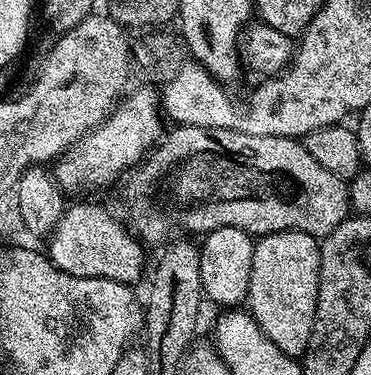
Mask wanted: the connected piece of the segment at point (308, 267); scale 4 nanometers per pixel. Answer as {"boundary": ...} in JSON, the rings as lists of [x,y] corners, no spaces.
{"boundary":[[[287,229],[263,234],[256,241],[246,309],[278,351],[286,351],[286,355],[297,359],[303,358],[310,343],[310,331],[314,331],[319,286],[320,241],[317,238]]]}

